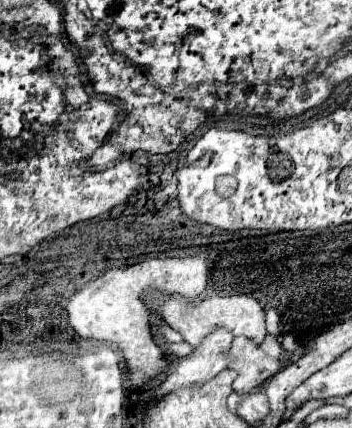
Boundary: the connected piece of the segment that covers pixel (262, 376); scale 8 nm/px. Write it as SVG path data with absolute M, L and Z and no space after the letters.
M234 337L230 345L230 355L232 361L228 363L228 369L234 369L238 373L238 395L250 393L280 371L280 361L268 357L256 343L248 341L246 337Z

